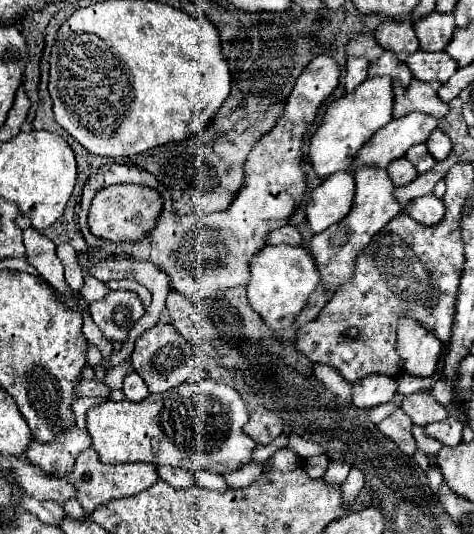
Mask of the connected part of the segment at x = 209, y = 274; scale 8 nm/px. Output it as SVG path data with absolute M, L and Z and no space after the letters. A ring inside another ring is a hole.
M319 55L315 57L307 69L299 75L285 111L281 119L277 121L275 129L267 135L263 135L255 149L247 157L247 179L243 183L243 189L239 189L235 201L229 209L193 217L193 215L177 215L173 207L173 199L167 195L169 191L157 181L155 175L135 167L135 165L103 165L91 177L87 179L83 193L81 193L81 209L79 209L79 229L91 249L105 251L107 255L125 255L135 261L151 261L159 269L163 269L169 275L169 287L181 295L185 295L193 305L201 305L205 299L215 297L221 291L227 291L231 287L247 287L249 285L249 263L251 257L261 251L267 243L267 235L287 225L289 217L295 213L295 207L301 203L305 189L307 189L307 175L303 169L303 135L309 131L317 117L319 105L335 91L339 83L339 67L337 63L327 57ZM113 183L137 183L153 187L161 193L165 205L163 213L159 217L157 227L153 233L143 239L141 243L109 243L103 239L97 239L91 235L87 225L87 209L91 205L91 199L95 193L99 193L103 187L109 187Z

